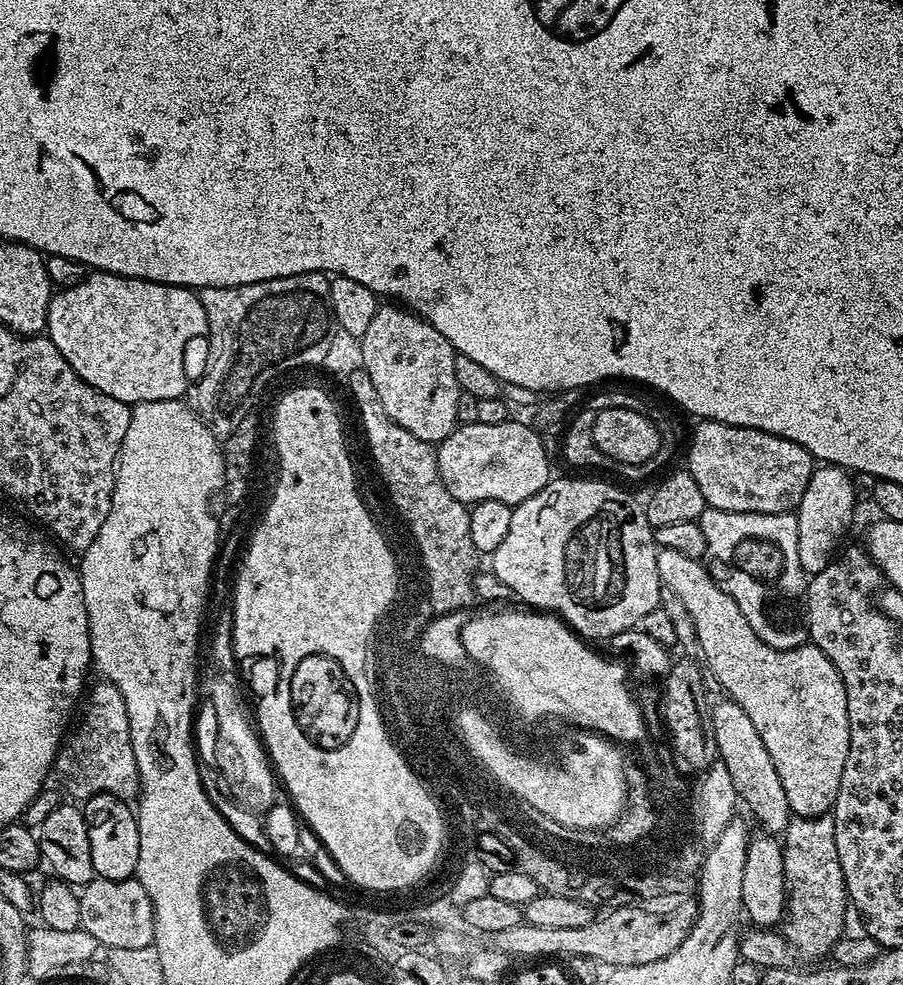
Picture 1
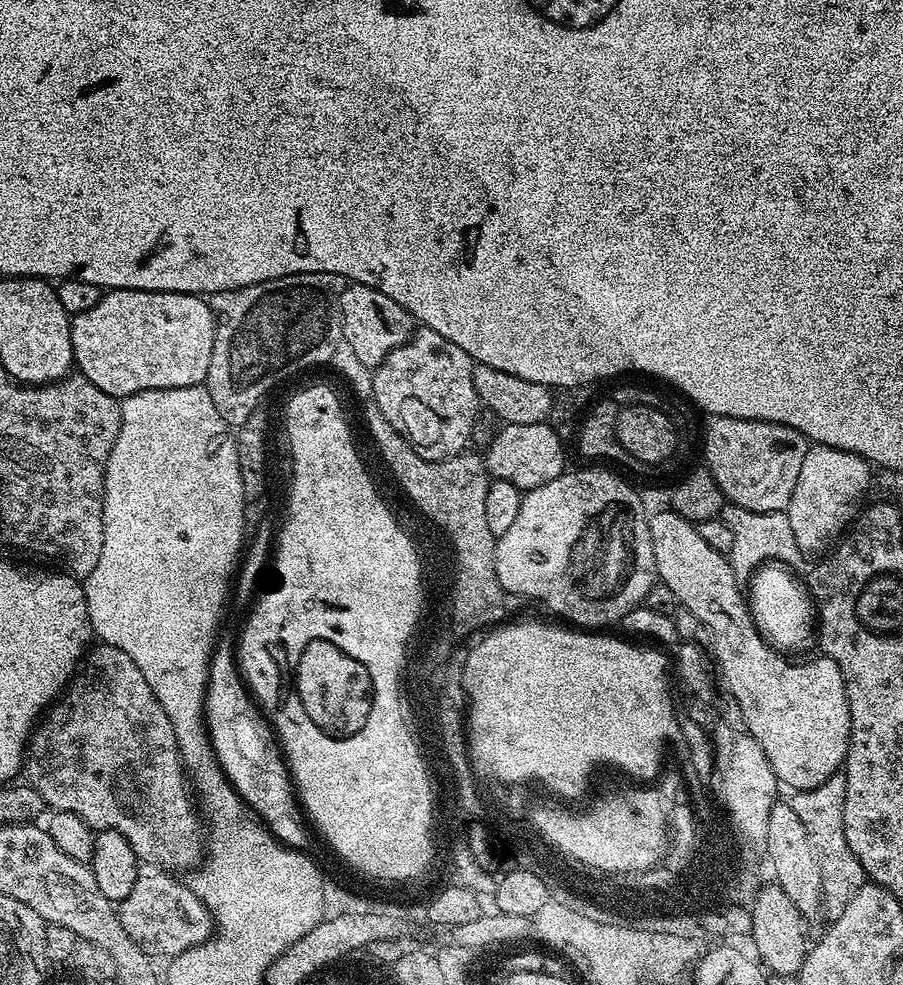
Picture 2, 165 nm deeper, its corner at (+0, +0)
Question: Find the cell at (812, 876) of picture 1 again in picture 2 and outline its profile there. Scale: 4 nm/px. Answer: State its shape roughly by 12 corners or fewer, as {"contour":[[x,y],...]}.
{"contour":[[846,778],[796,792],[825,897],[844,902],[866,877],[844,833]]}

